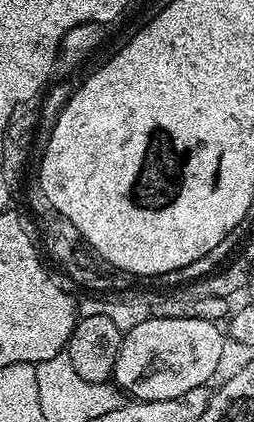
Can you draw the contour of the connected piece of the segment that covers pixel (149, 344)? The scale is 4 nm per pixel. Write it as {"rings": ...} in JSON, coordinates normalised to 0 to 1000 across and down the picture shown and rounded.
{"rings":[[[591,746],[476,801],[441,910],[543,950],[689,945],[752,917],[819,915],[870,865],[894,799],[874,773],[815,756],[642,756]]]}

